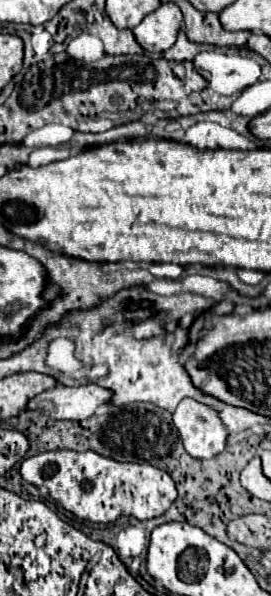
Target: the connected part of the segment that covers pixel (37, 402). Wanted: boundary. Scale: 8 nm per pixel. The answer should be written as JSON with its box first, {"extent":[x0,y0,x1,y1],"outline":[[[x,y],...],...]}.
{"extent":[27,384,111,420],"outline":[[[55,384],[53,388],[31,398],[27,410],[47,414],[53,420],[85,420],[93,416],[99,406],[109,404],[109,400],[111,390],[105,390],[97,384],[83,384],[75,388]]]}

